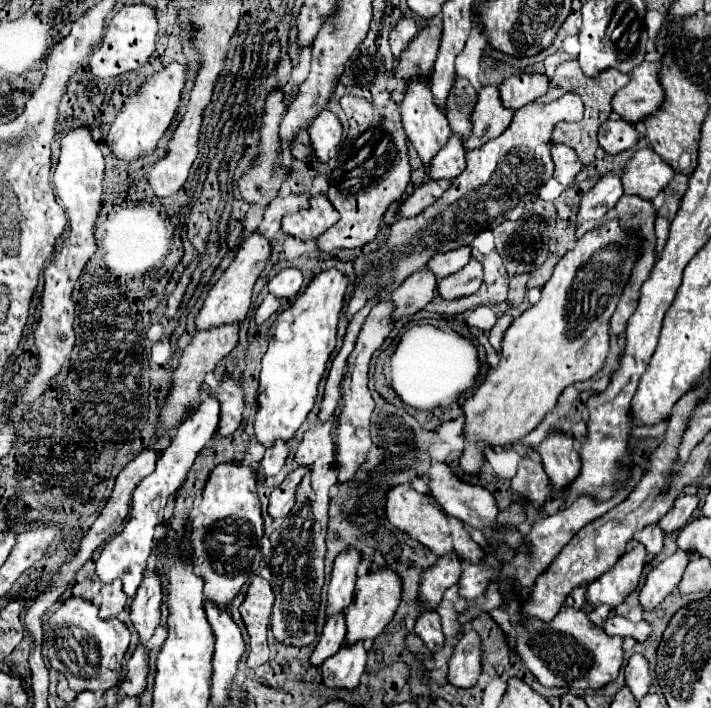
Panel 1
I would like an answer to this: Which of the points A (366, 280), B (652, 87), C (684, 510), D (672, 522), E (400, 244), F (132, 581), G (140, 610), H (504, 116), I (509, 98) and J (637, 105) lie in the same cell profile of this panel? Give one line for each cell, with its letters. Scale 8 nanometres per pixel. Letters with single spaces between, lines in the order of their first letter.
A E
B J
C D
F
G
H
I

